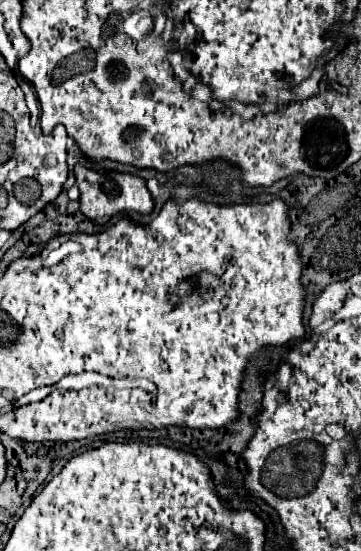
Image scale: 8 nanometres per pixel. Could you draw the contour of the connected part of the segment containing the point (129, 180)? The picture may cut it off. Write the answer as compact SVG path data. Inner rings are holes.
M84 165L74 167L76 185L80 189L80 211L92 219L96 225L108 223L118 213L140 213L148 215L154 209L152 195L144 183L144 179L136 175L124 175L124 173L112 173L112 171L92 171Z

